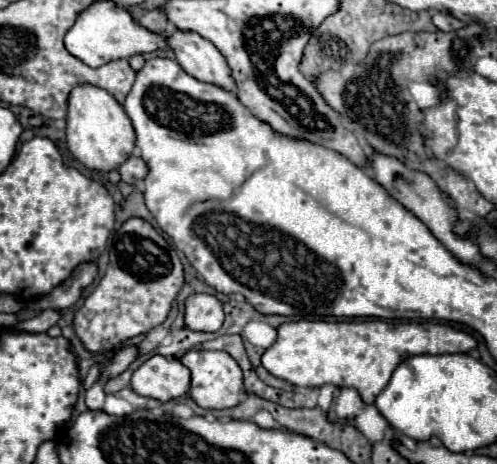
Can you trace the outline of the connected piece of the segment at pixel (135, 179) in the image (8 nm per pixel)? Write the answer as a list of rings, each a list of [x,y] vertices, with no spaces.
[[[129,157],[121,167],[119,167],[119,173],[121,173],[121,179],[125,183],[131,183],[131,185],[137,185],[141,179],[145,179],[147,175],[147,163],[141,159],[141,157]]]

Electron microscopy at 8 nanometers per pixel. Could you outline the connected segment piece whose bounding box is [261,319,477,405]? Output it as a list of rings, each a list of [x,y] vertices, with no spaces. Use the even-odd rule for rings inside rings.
[[[353,319],[353,321],[291,321],[291,323],[283,323],[283,325],[277,327],[277,339],[275,339],[275,343],[273,343],[269,349],[265,349],[265,353],[261,355],[261,365],[263,365],[271,375],[275,375],[275,377],[279,377],[279,379],[285,379],[285,381],[289,381],[291,385],[297,385],[297,387],[321,387],[321,385],[327,385],[327,383],[337,385],[337,387],[353,387],[353,389],[359,391],[363,403],[373,405],[373,403],[375,403],[375,397],[385,389],[385,385],[387,385],[389,379],[391,379],[391,373],[395,371],[395,367],[397,367],[401,361],[405,361],[405,359],[409,359],[409,357],[413,357],[413,355],[425,355],[425,353],[427,353],[427,355],[467,353],[467,351],[471,351],[471,349],[475,349],[475,347],[477,347],[477,341],[475,341],[471,335],[467,335],[467,333],[463,333],[463,331],[457,331],[457,329],[449,327],[449,325],[439,325],[439,323],[387,323],[387,321],[381,321],[381,319]]]

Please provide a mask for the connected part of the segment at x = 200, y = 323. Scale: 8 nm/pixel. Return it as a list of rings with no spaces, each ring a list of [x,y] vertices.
[[[195,293],[185,303],[185,325],[193,331],[219,331],[223,325],[223,303],[207,293]]]

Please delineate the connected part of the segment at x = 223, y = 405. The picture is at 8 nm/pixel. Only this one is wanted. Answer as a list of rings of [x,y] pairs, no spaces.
[[[203,349],[203,357],[199,351],[189,351],[183,355],[181,363],[191,371],[191,393],[189,397],[205,409],[227,409],[235,407],[241,401],[243,391],[243,373],[237,367],[237,361],[225,351],[207,351]]]

